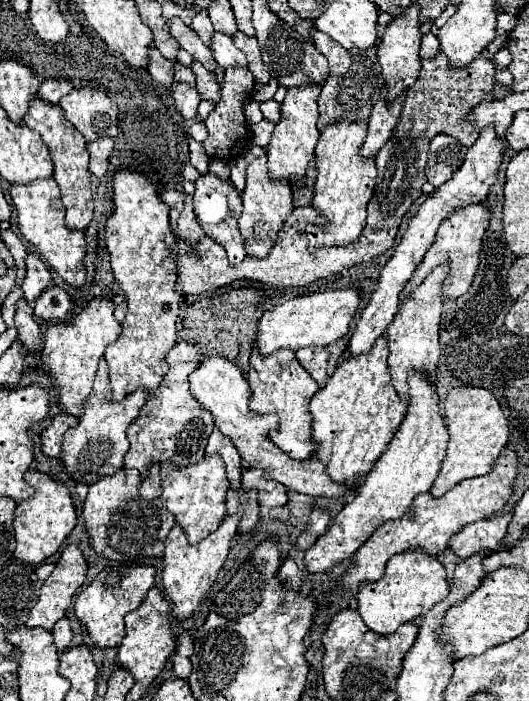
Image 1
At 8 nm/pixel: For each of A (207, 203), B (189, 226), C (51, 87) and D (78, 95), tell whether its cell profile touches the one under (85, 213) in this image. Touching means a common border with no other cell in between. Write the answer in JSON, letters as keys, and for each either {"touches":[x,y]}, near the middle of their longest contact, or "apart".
{"A":"apart","B":"apart","C":{"touches":[46,100]},"D":{"touches":[71,123]}}

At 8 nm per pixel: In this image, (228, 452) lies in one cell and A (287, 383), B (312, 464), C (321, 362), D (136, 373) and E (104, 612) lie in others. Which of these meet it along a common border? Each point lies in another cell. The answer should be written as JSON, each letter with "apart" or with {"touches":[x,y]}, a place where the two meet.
{"A":"apart","B":{"touches":[232,441]},"C":"apart","D":"apart","E":"apart"}

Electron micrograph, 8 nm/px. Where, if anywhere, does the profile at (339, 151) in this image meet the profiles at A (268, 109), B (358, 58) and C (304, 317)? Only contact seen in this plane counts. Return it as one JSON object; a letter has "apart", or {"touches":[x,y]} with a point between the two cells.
{"A":"apart","B":{"touches":[344,118]},"C":"apart"}

